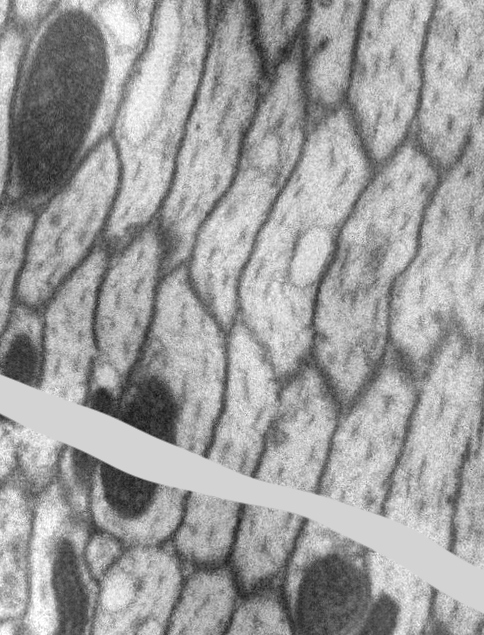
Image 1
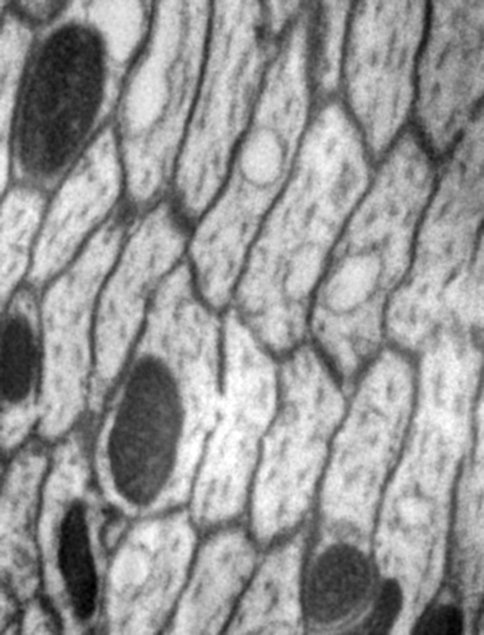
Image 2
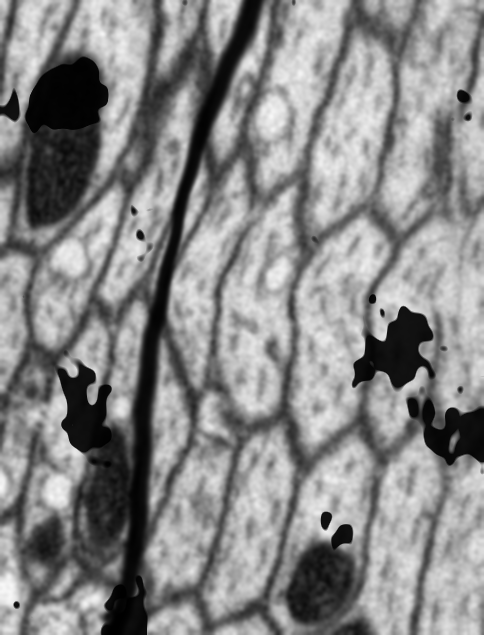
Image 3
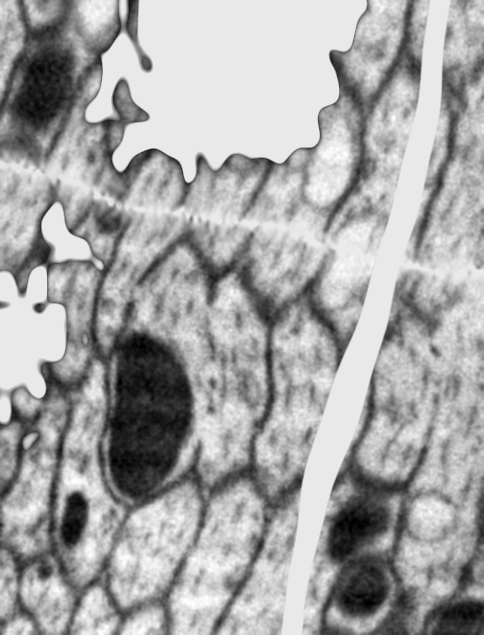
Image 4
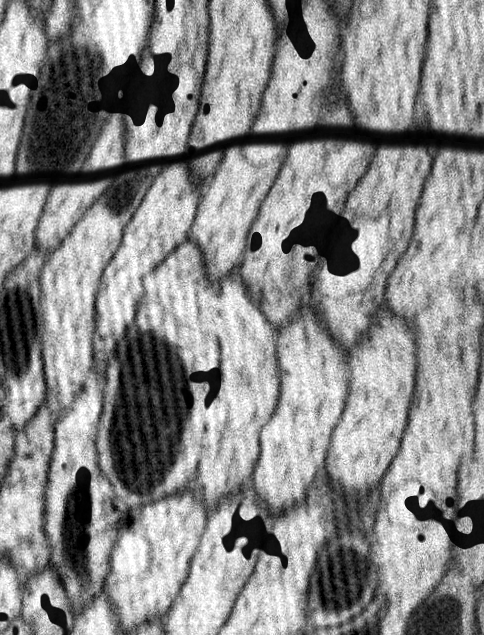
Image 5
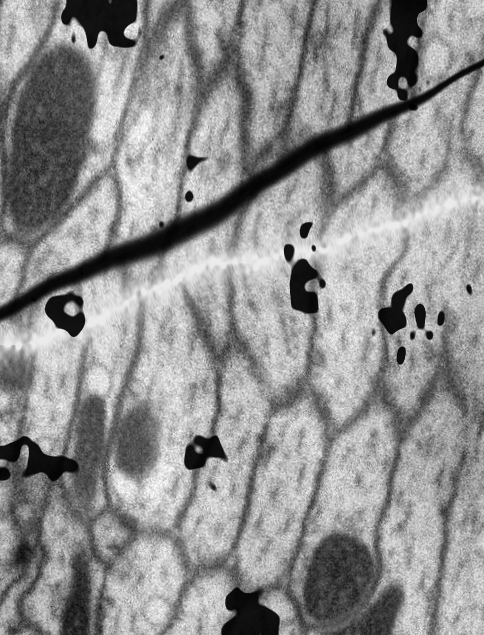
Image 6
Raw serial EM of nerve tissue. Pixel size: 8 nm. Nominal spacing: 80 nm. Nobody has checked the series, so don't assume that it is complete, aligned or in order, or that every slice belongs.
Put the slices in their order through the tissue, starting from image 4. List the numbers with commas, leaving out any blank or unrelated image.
4, 5, 2, 1, 6, 3

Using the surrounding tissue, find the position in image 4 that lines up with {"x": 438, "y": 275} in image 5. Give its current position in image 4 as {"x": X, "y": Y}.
{"x": 461, "y": 299}

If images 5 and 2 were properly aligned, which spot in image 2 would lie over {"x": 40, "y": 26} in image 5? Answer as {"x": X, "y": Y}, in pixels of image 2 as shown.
{"x": 40, "y": 12}

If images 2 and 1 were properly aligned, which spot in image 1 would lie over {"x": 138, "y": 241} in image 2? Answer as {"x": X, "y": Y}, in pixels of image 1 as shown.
{"x": 140, "y": 236}

